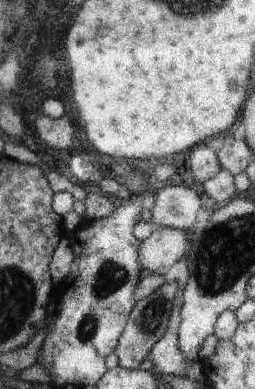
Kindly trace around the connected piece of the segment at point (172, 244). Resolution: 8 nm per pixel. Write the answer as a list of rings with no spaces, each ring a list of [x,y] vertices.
[[[155,227],[148,239],[141,241],[141,266],[144,273],[167,274],[188,252],[187,234],[189,232],[179,228]]]

